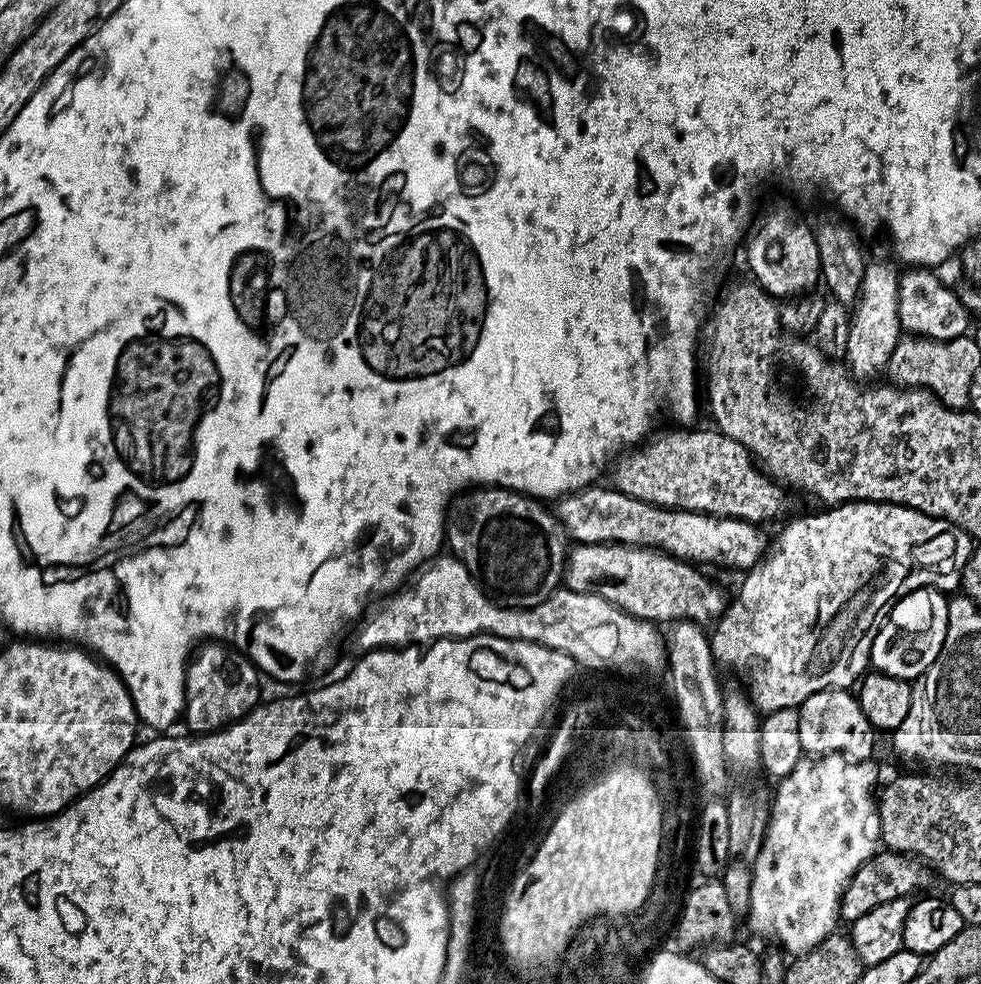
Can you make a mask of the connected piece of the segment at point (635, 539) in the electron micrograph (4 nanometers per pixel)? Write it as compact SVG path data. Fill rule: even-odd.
M589 486L579 492L569 492L559 501L558 519L573 541L581 544L643 546L685 562L724 559L726 563L741 570L757 567L769 547L770 540L764 537L760 529L763 527L753 521L710 516L707 512L659 508L657 504L647 504L625 492L618 492L615 487L600 487Z

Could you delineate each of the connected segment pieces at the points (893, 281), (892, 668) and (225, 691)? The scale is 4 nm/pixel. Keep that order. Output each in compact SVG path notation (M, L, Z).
M868 262L864 265L860 294L851 315L846 355L846 364L853 377L876 376L880 371L883 373L890 362L890 354L894 354L894 346L898 346L898 342L902 338L898 318L900 277L901 273L895 272L888 264Z
M919 588L897 600L872 643L871 667L883 676L909 682L919 680L942 650L948 625L948 601L949 597L938 588Z
M205 642L192 653L186 670L186 686L184 687L184 714L183 723L188 723L187 731L192 734L218 732L221 728L238 722L246 714L255 710L261 703L260 696L261 673L248 657L237 652L235 648L223 642Z

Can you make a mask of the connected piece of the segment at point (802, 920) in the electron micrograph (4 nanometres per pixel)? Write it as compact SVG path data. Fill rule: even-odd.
M841 754L817 756L815 758L801 758L794 766L791 774L783 777L776 788L776 797L770 800L770 815L768 816L768 829L764 834L764 844L760 847L754 866L752 867L752 881L750 882L750 902L746 919L748 919L748 928L752 932L757 932L760 936L765 936L768 940L777 940L781 944L779 947L785 953L792 952L793 957L805 956L814 946L818 946L827 936L833 935L837 931L836 924L841 923L840 903L842 894L854 878L854 874L868 861L875 856L881 847L880 839L880 810L878 807L877 792L878 783L876 784L876 768L874 763L867 760L850 760L847 756Z

